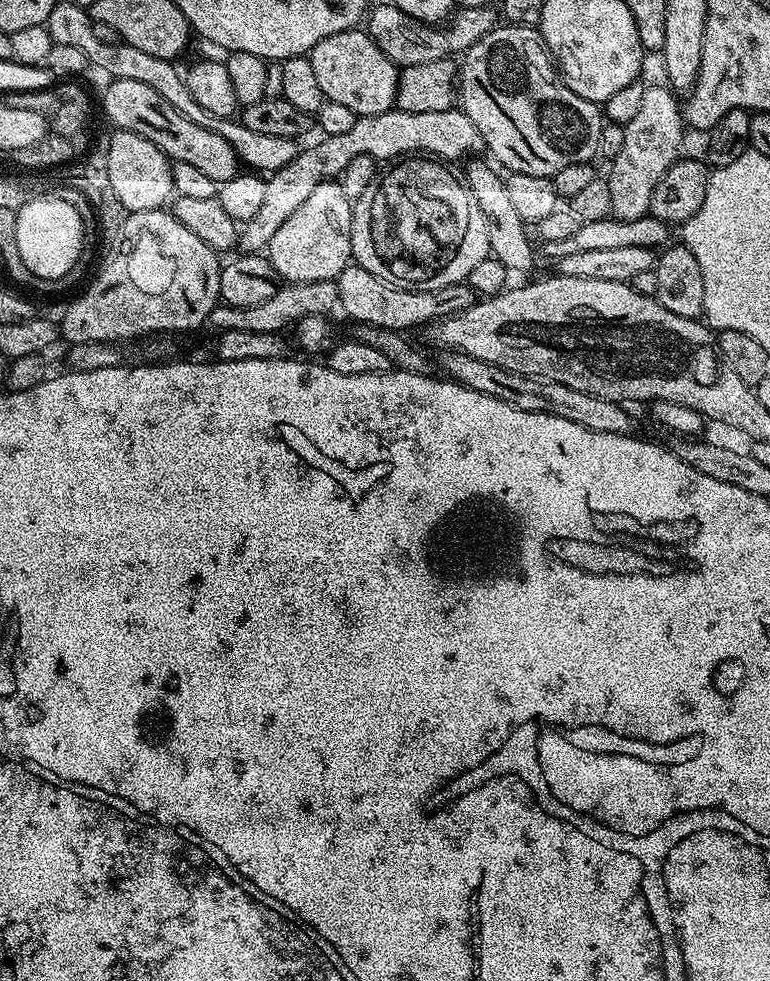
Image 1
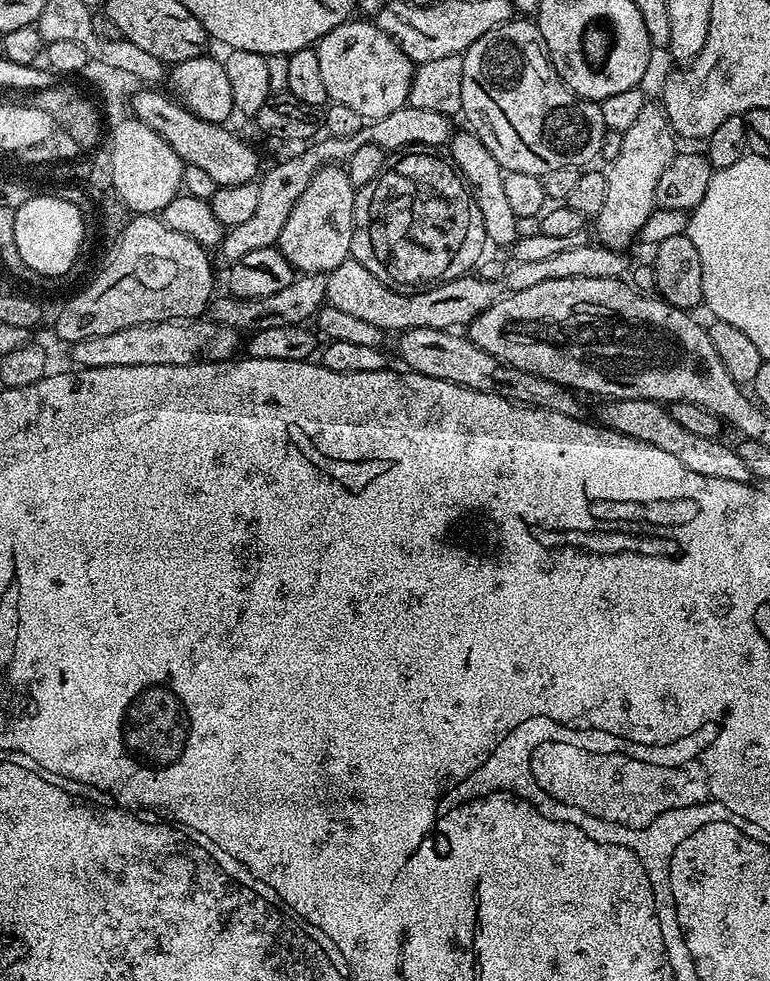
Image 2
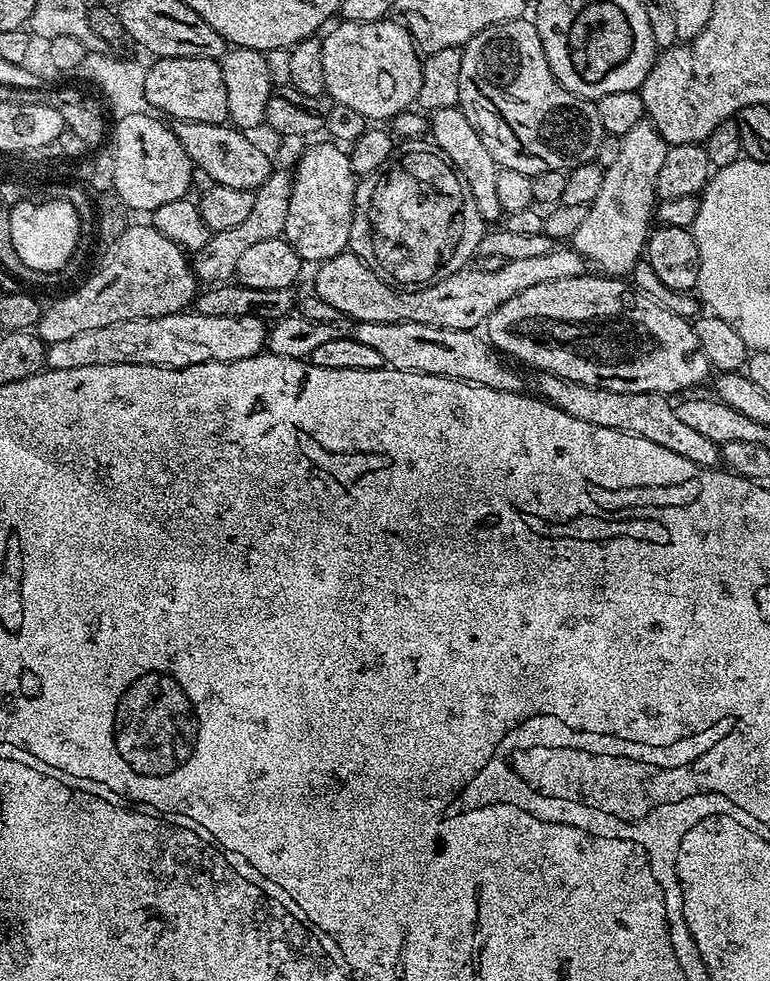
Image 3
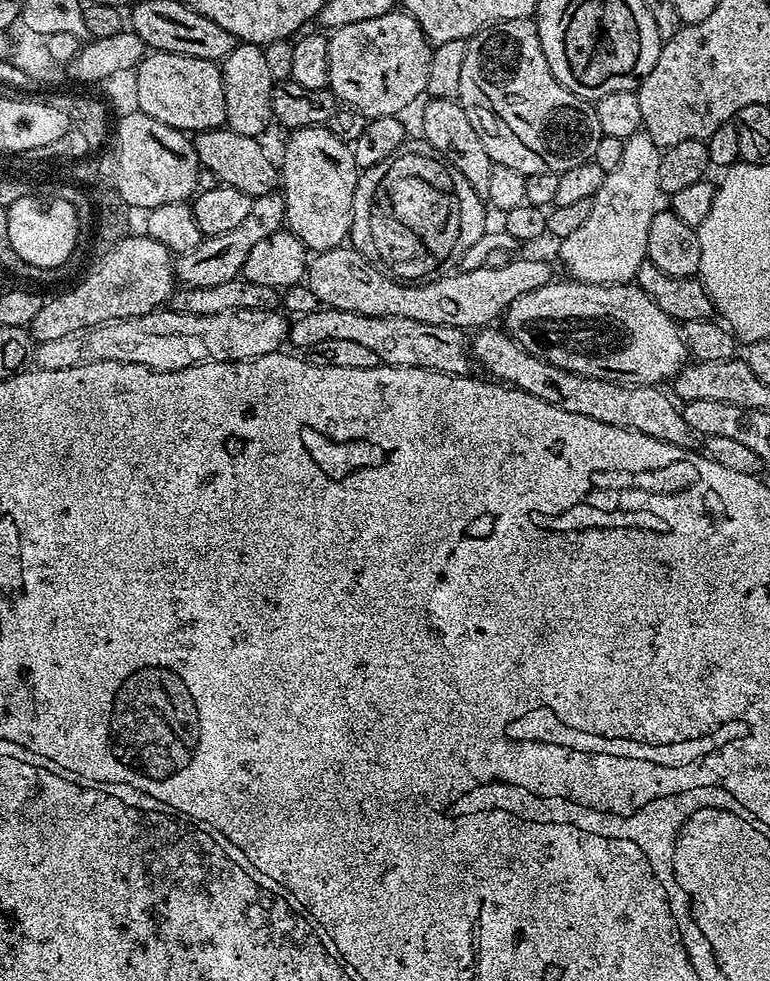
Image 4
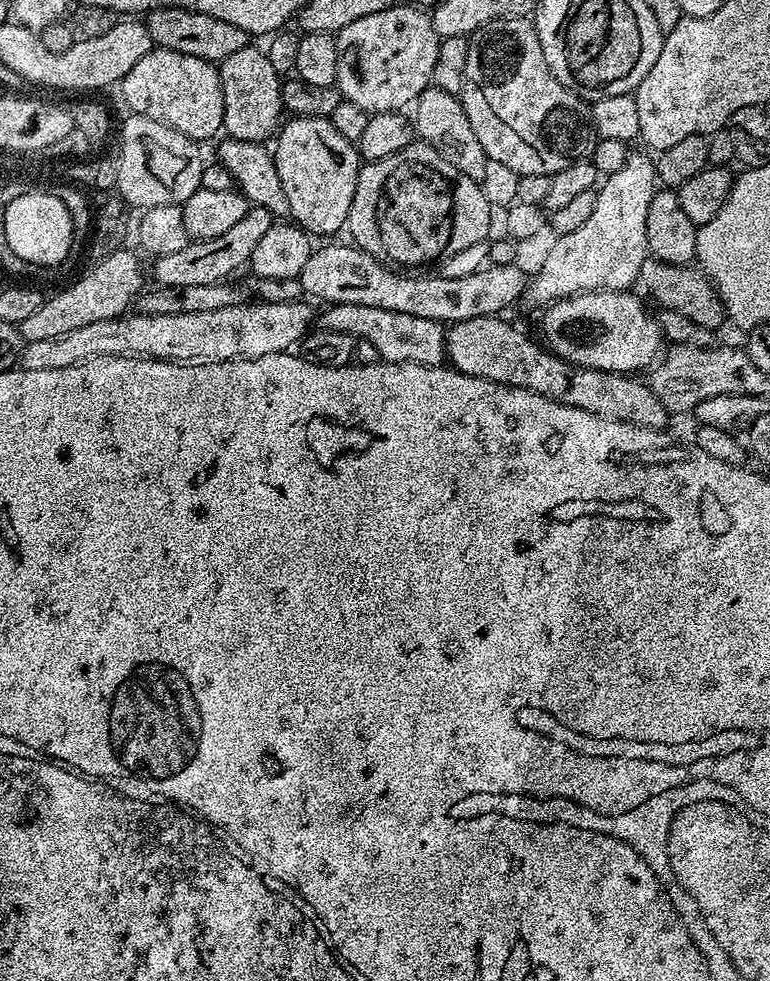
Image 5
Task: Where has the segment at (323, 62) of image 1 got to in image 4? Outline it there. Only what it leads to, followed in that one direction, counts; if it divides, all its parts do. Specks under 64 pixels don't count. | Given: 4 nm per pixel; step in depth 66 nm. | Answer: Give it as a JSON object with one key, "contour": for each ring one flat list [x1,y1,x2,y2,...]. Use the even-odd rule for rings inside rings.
{"contour":[[393,10,378,14,378,18,366,18,366,22,350,22,328,36,328,87,337,101,357,108,363,116,400,116,403,108,425,95,432,50,422,26,409,12]]}

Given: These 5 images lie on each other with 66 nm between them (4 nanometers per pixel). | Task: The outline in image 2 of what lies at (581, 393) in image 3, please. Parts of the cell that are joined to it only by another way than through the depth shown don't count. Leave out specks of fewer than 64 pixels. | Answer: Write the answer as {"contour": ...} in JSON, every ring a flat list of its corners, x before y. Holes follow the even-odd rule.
{"contour":[[622,398,621,400,605,399,600,408,599,423,613,432,620,432,635,440,646,442,650,446,658,446,658,450,666,450,686,466,686,470,694,470,694,474,706,474,706,478,726,478,726,482,749,483,753,479,750,470,742,466,735,447,730,443,723,444,720,438,711,436,701,438,698,434,686,430,678,422,674,422,671,411,661,401,646,398]]}

